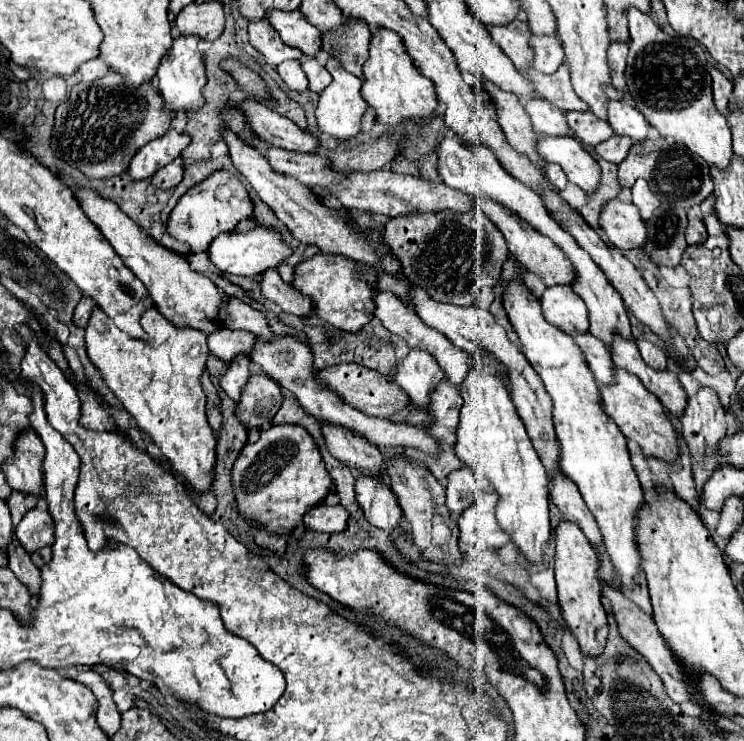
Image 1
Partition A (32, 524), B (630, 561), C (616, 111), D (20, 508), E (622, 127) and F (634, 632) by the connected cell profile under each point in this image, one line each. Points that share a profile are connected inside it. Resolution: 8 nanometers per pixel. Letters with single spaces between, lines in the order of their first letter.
A
B
C E
D
F

